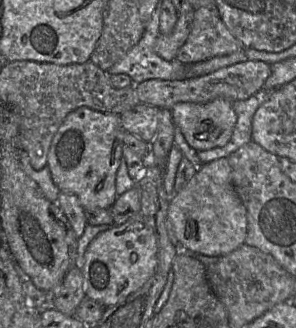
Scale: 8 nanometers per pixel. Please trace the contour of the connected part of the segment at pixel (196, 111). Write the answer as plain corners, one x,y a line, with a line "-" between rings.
217,98
207,103
179,102
171,108
174,125
196,151
226,145
237,121
233,103

